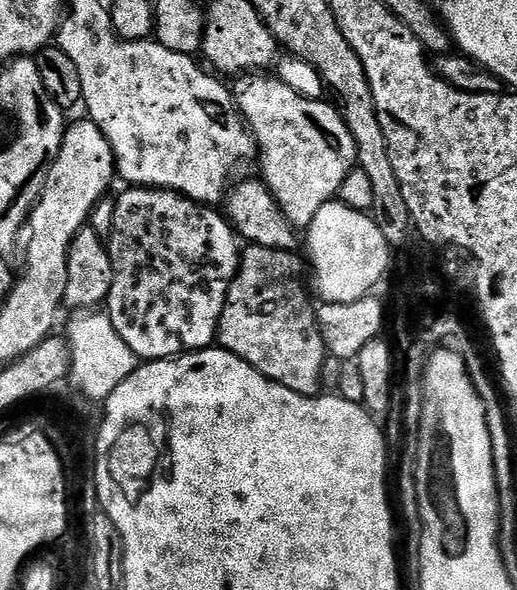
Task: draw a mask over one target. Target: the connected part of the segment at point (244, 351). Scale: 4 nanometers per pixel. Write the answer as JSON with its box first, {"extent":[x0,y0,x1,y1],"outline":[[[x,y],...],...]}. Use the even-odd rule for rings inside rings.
{"extent":[217,245,328,397],"outline":[[[254,245],[248,246],[242,252],[239,272],[235,274],[235,280],[231,283],[225,309],[221,313],[217,343],[223,350],[232,351],[234,355],[241,357],[241,361],[253,365],[253,369],[257,369],[277,385],[285,385],[285,389],[293,389],[293,393],[298,395],[315,397],[320,394],[323,387],[321,365],[328,357],[327,346],[323,344],[315,320],[312,296],[309,291],[307,296],[307,291],[299,280],[299,274],[302,271],[304,274],[305,263],[300,256],[300,260],[297,256],[298,254],[289,251],[265,249]]]}

